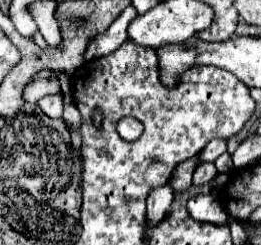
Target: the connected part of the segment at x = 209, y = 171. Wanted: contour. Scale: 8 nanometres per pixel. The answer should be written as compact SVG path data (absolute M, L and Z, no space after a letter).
M201 163L201 165L195 169L195 173L193 173L193 185L195 185L195 187L201 187L201 185L209 183L215 175L217 175L217 169L215 169L213 163Z

